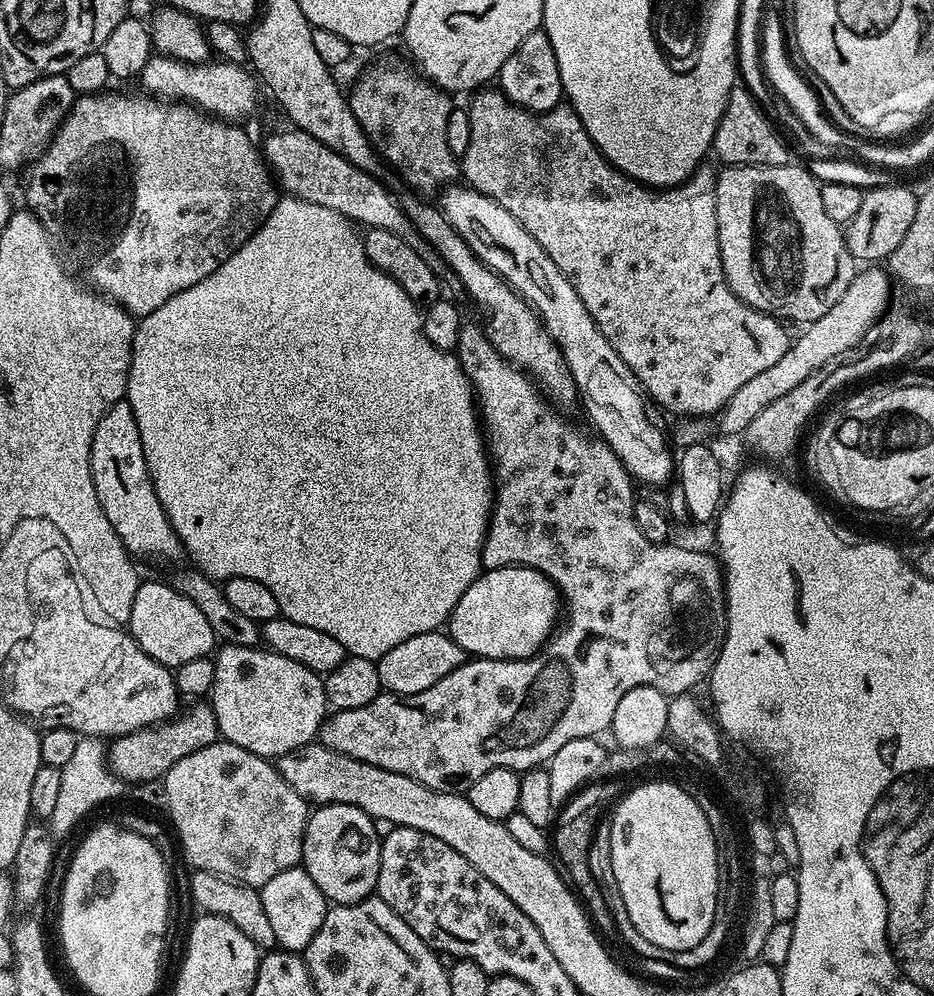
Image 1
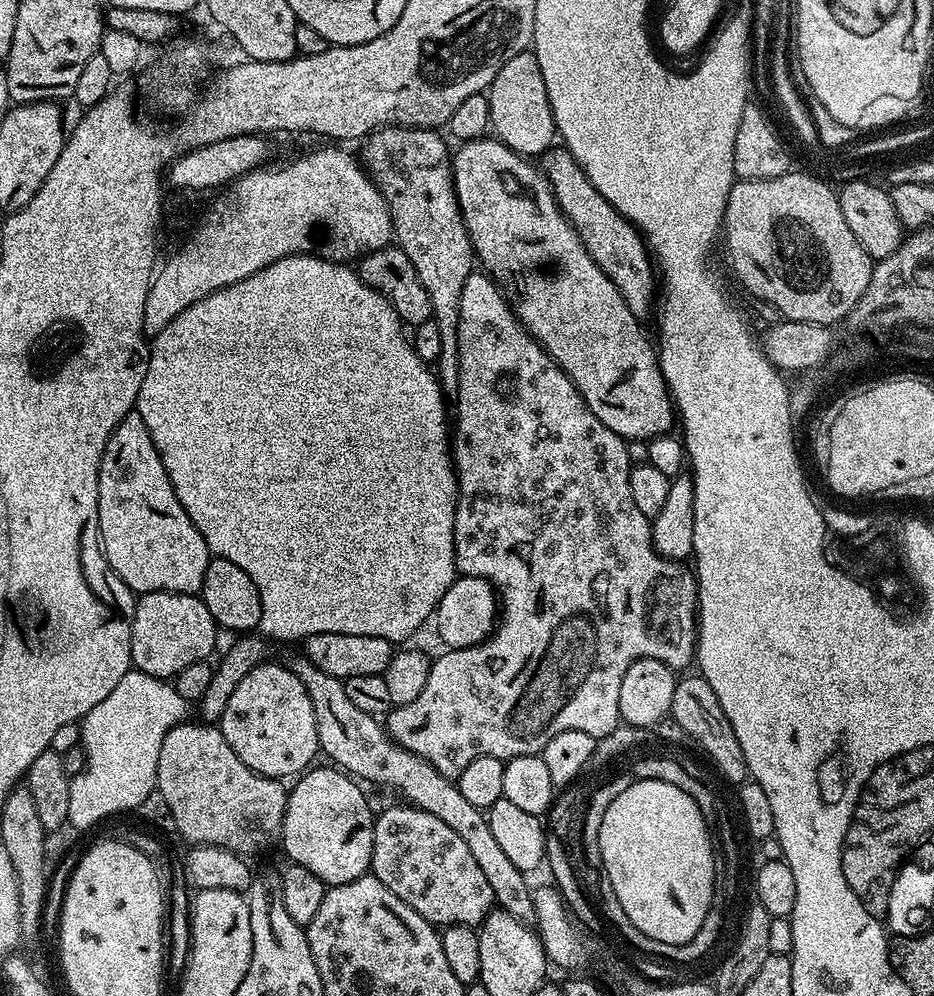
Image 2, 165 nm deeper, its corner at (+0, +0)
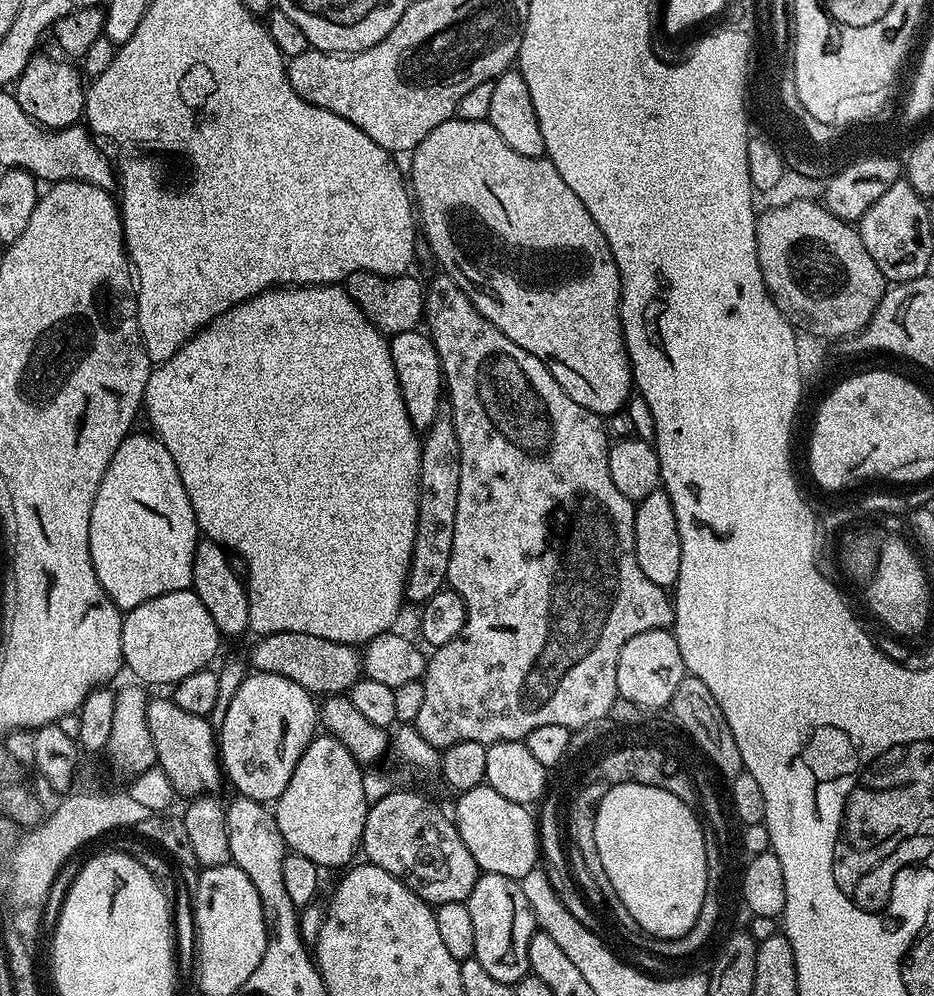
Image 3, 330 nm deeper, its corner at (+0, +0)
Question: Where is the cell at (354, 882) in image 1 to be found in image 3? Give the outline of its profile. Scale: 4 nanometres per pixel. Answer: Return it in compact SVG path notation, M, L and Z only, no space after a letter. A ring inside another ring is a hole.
M320 734L313 738L306 746L298 766L294 766L294 774L286 790L282 790L279 800L274 804L278 830L282 834L285 845L292 852L310 858L310 862L314 862L324 870L340 867L343 869L351 865L352 855L358 852L364 838L366 814L370 807L363 792L364 775L360 761L353 758L342 741L327 734Z

